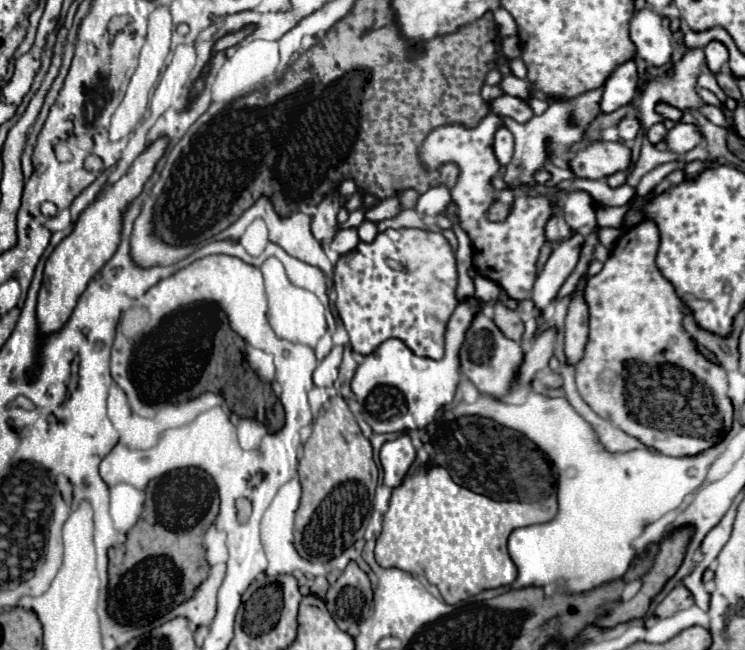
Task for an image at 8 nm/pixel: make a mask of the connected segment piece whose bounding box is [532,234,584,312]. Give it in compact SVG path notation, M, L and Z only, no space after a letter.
M574 234L572 238L560 242L552 250L548 262L538 272L534 288L532 288L532 302L538 312L544 312L548 304L556 300L560 286L566 282L566 278L570 276L570 272L574 270L580 258L582 244L584 244L584 236Z

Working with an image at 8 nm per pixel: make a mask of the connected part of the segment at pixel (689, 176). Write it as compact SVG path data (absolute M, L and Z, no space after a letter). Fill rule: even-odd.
M694 160L694 162L686 164L686 168L684 168L684 180L694 180L694 178L698 178L704 170L706 170L706 164L700 162L700 160Z

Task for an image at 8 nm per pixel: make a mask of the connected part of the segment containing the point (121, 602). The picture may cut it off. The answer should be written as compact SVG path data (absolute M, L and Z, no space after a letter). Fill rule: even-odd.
M198 468L182 470L182 480L178 480L178 470L162 476L160 480L152 480L146 488L146 504L140 520L130 530L126 540L126 550L122 554L108 554L108 614L122 626L148 626L156 618L164 616L178 604L192 598L196 588L208 578L208 566L202 548L202 536L212 526L218 516L218 492L214 480L200 472Z

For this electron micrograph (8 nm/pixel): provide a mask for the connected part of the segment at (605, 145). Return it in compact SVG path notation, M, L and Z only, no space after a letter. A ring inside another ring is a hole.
M596 140L584 150L578 150L568 164L578 178L602 180L604 176L626 170L630 166L630 148L620 142Z

